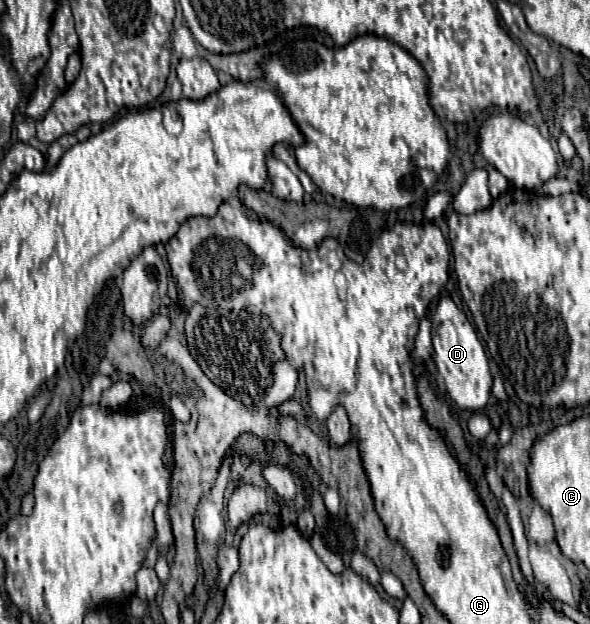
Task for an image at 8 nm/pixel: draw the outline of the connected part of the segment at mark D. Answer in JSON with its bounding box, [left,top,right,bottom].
[431,296,493,410]

